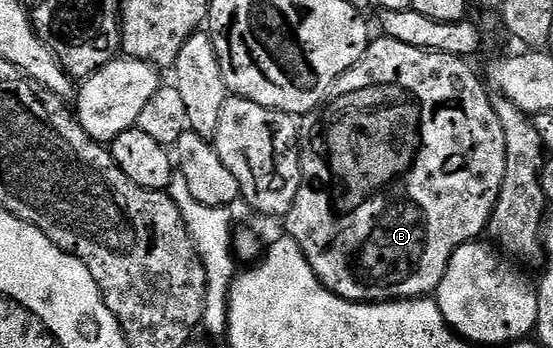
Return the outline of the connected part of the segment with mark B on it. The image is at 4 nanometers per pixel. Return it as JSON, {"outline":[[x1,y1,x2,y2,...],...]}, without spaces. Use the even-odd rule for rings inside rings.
{"outline":[[378,35,371,40,360,63,356,63,333,85,321,106,301,118,302,178,300,191,296,191,296,199,284,218,285,232,302,248,322,286,331,289,337,297,363,303,429,298,437,294,444,271,448,271,448,263,455,251,464,243,479,240,487,232,500,187,504,183,506,140,495,102,490,102,486,94,487,86,484,81,482,86,481,79,474,74,470,64,464,57,435,53,433,49,408,47,408,43]]}

